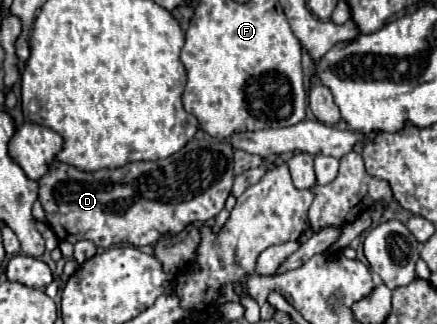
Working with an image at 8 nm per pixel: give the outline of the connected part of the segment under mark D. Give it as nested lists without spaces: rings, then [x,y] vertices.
[[[199,130],[193,140],[189,140],[179,152],[165,160],[157,162],[131,162],[115,170],[97,170],[85,172],[71,164],[55,162],[51,170],[39,178],[39,202],[45,208],[49,228],[55,232],[59,240],[79,242],[91,240],[99,248],[111,248],[115,244],[133,244],[141,246],[155,246],[163,236],[177,236],[187,224],[201,222],[215,218],[231,192],[233,184],[233,146],[229,142],[221,142],[211,138],[207,132]]]

